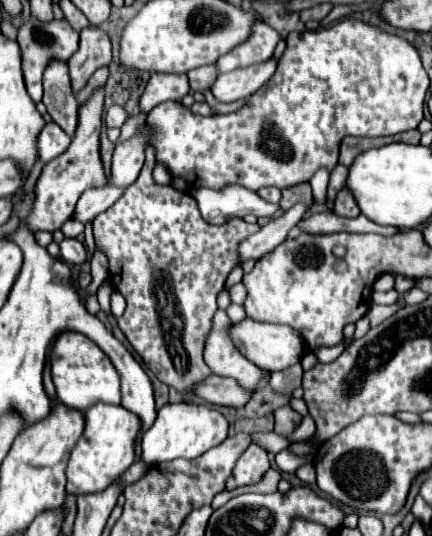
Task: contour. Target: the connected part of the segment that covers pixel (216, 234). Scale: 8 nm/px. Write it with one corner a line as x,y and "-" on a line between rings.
145,147
145,165
139,177
129,186
115,205
93,221
95,245
109,261
111,285
125,297
127,309
117,319
119,329
127,341
141,355
143,363
155,373
159,381
189,395
193,387
213,375
203,361
203,345
211,327
211,317
217,311
217,295
223,291
229,271
237,263
237,245
245,237
259,231
259,225
247,225
243,219
231,219
225,225
209,225
203,221
193,195
183,193
171,185
161,187
153,181
151,171
155,163
155,149

